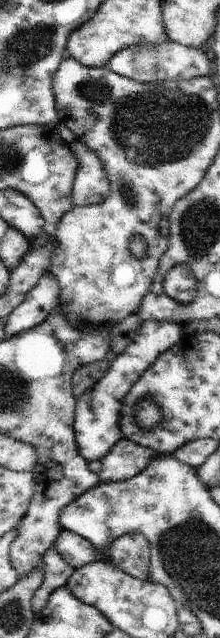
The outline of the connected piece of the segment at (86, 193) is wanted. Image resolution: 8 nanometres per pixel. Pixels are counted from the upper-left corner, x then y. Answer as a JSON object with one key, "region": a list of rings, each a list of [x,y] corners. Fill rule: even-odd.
{"region":[[[78,140],[69,147],[78,160],[72,189],[74,205],[87,208],[102,204],[111,194],[110,181],[104,172],[102,160]]]}

